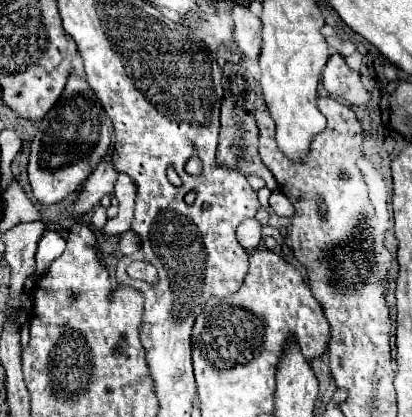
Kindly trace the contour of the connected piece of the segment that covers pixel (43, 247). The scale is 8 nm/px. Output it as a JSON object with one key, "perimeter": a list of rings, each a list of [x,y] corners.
{"perimeter":[[[46,231],[38,243],[36,253],[36,275],[44,275],[50,269],[50,263],[62,255],[66,247],[66,239],[56,231]]]}

